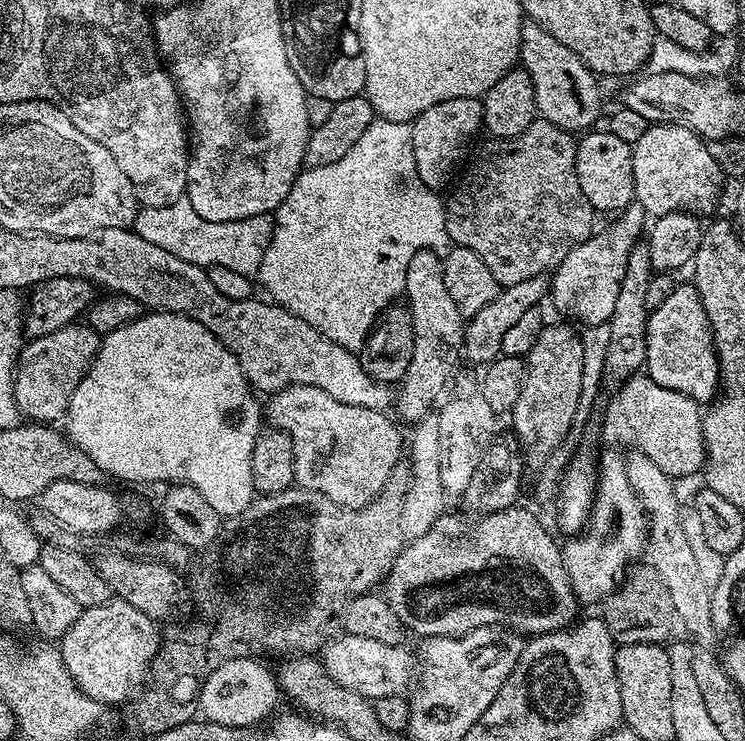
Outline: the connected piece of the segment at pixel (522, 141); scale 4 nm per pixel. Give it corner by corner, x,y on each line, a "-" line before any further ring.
537,118
514,138
488,138
485,141
472,165
465,170
460,185
453,190
452,197
447,197
444,210
446,230
453,245
474,250
474,254
486,262
496,281
509,288
514,282
526,282
526,278
551,273
570,251
593,236
594,209
590,202
586,202
582,186
578,186
577,137
573,133

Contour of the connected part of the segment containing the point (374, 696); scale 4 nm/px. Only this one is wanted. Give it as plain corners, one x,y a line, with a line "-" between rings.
340,634
323,649
322,663
346,690
354,690
375,701
387,695
403,696
413,687
418,664
413,653
411,656
406,649
404,646
386,646
386,642
373,642
370,638

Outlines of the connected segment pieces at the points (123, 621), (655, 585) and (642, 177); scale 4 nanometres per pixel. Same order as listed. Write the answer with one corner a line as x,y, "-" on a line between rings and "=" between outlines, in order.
113,598
102,606
83,609
78,622
70,626
70,630
59,641
58,647
66,662
66,670
70,670
77,686
99,704
111,706
111,704
122,703
128,695
131,697
137,689
147,685
152,671
152,662
156,658
156,653
160,651
162,643
162,635
160,636
156,628
159,628
157,621
142,614
142,610
134,610
130,602
=
651,566
643,567
633,567
621,579
616,591
603,601
602,619
617,645
664,644
672,632
672,627
674,629
677,627
674,602
670,598
670,590
666,590
666,582
658,578
658,574
=
680,124
649,125
632,147
635,201
649,217
688,212
695,216
712,213
722,192
726,175
712,156
704,138

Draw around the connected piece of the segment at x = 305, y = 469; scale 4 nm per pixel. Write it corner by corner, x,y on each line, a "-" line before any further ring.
291,384
289,388
284,388
280,392
271,393
269,404
266,404
266,420
268,420
273,429
286,432
290,442
294,446
294,474
296,475
296,484
301,488
308,488
311,492
321,492
326,498
330,498
336,504
341,504
344,508
364,508
371,500
376,497
386,486
394,466
401,463
400,456
400,428
401,425
388,417
387,411
379,412
370,410
366,406
350,406
346,402
338,402
338,398
330,398
326,390
318,390
318,386
306,386
305,384

